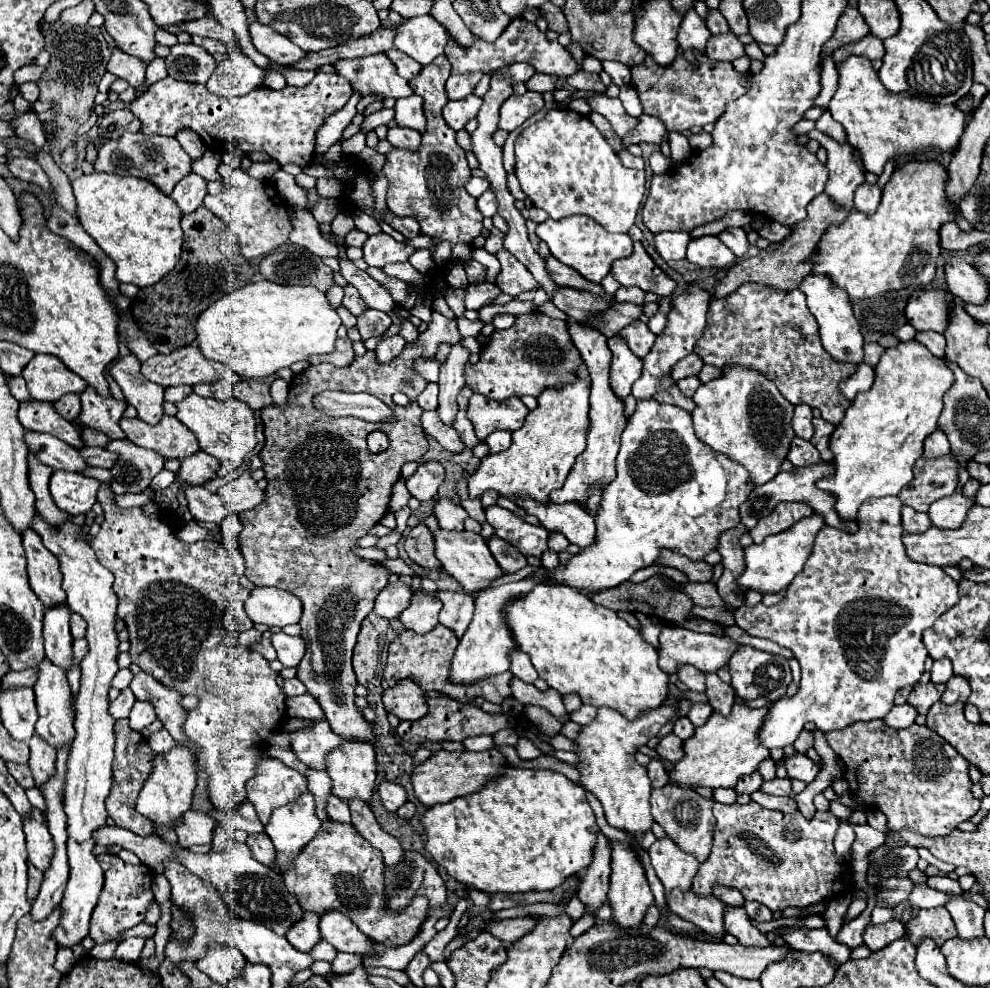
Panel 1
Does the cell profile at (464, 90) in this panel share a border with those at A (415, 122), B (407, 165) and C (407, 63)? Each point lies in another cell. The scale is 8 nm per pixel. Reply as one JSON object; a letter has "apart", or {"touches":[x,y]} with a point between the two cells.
{"A":"apart","B":{"touches":[445,88]},"C":"apart"}

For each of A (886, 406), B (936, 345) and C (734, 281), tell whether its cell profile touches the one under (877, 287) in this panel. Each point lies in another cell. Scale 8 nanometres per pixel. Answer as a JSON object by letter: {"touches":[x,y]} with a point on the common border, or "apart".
{"A":"apart","B":"apart","C":{"touches":[821,237]}}

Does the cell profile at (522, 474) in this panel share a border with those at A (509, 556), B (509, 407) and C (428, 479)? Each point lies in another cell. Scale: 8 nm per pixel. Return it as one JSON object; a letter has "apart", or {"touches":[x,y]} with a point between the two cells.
{"A":"apart","B":{"touches":[522,424]},"C":"apart"}

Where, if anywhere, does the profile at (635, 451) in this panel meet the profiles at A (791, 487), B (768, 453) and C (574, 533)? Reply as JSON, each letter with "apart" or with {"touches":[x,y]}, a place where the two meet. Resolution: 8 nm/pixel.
{"A":{"touches":[742,503]},"B":{"touches":[720,452]},"C":{"touches":[595,534]}}

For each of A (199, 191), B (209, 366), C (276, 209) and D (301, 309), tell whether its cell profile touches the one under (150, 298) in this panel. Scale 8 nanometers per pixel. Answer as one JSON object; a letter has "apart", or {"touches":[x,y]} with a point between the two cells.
{"A":{"touches":[192,211]},"B":{"touches":[176,349]},"C":{"touches":[230,231]},"D":{"touches":[210,305]}}

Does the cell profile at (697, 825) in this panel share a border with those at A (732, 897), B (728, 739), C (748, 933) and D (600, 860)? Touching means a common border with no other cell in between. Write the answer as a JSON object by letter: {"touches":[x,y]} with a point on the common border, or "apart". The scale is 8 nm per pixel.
{"A":"apart","B":{"touches":[682,786]},"C":"apart","D":"apart"}

